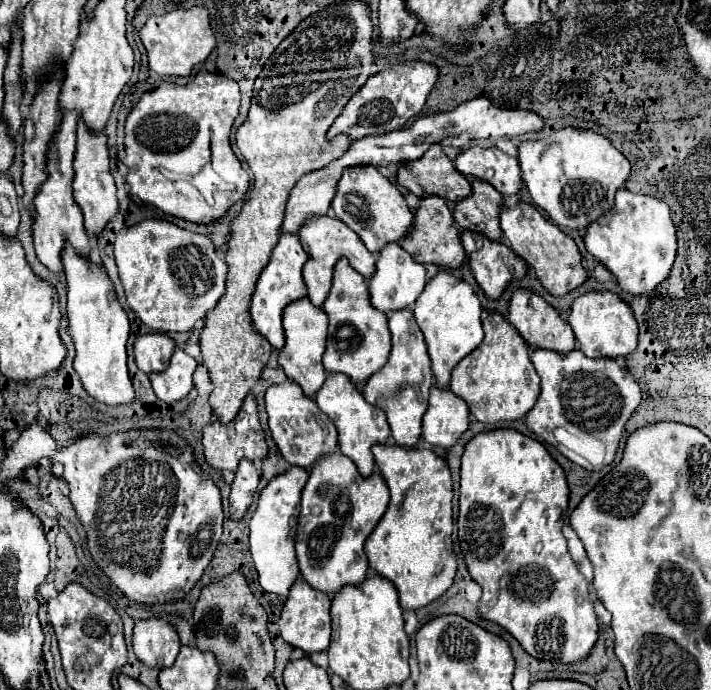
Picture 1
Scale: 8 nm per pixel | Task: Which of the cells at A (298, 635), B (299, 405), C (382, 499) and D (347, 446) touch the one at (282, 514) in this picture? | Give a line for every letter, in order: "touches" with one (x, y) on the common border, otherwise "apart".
A: touches (291, 587)
B: touches (300, 467)
C: touches (295, 551)
D: apart

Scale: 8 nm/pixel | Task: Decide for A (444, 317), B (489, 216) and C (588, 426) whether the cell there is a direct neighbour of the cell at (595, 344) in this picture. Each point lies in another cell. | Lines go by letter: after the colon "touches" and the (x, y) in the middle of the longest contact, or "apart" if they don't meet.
A: apart
B: apart
C: touches (594, 357)

